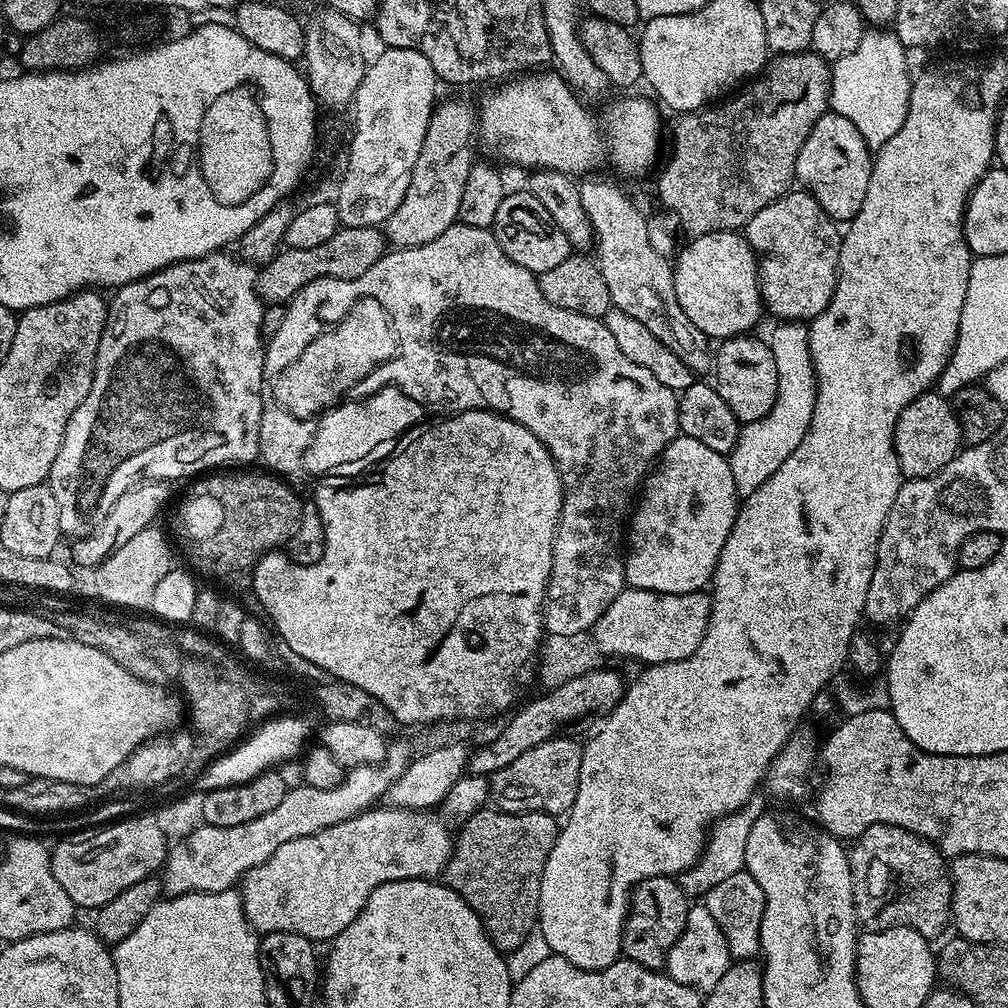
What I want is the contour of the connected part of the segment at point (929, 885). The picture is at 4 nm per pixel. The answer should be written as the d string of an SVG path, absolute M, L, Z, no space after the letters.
M872 824L861 836L855 837L853 844L856 845L850 848L848 861L852 879L852 901L861 929L877 932L891 928L909 928L918 930L918 934L923 936L935 938L944 927L949 927L952 919L952 873L945 853L936 845L904 828L889 824Z

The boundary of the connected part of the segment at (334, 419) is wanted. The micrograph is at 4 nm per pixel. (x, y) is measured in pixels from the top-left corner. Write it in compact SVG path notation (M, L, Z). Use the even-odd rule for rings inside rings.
M399 390L383 392L376 399L368 399L368 404L345 399L333 407L332 416L324 420L319 435L315 435L307 447L309 477L356 476L361 470L387 461L401 443L400 435L411 433L423 416L426 416L425 408L414 402L414 398L406 398L406 394Z

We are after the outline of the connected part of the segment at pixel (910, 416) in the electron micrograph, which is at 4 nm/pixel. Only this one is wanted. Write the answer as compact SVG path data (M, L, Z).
M929 390L914 398L896 423L892 435L901 477L921 480L940 472L961 451L960 418L957 409L936 390Z

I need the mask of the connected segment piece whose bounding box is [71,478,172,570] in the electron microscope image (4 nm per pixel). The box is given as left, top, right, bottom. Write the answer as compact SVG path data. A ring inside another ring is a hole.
M144 478L139 484L128 488L126 494L122 494L122 498L118 498L118 502L110 506L110 514L102 518L100 525L90 535L78 536L71 541L73 558L82 567L88 568L87 570L95 569L97 564L103 562L110 554L114 554L118 546L130 542L134 534L153 527L157 523L156 515L167 506L168 499L172 496L168 484L169 481L164 478Z

